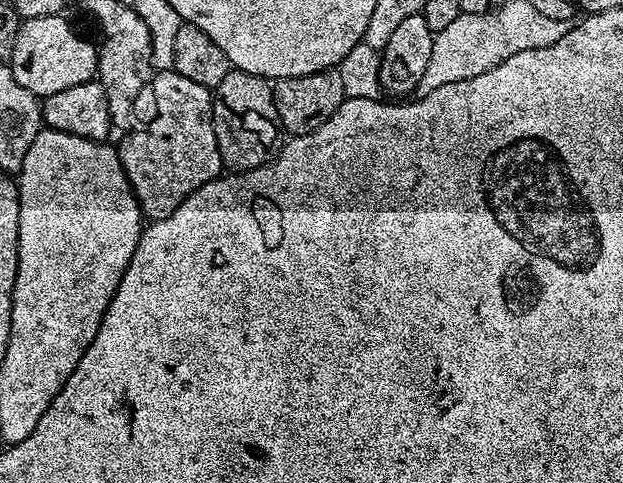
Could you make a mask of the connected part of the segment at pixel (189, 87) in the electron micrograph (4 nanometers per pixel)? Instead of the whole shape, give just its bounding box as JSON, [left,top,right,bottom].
[117,69,224,221]

